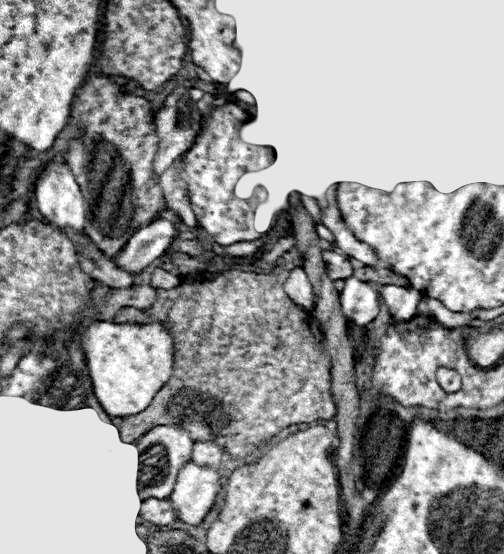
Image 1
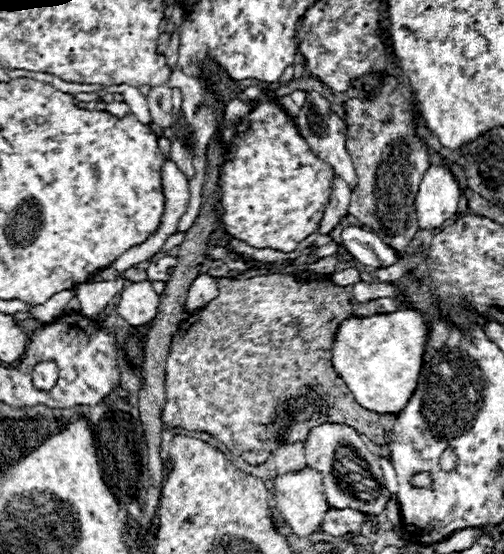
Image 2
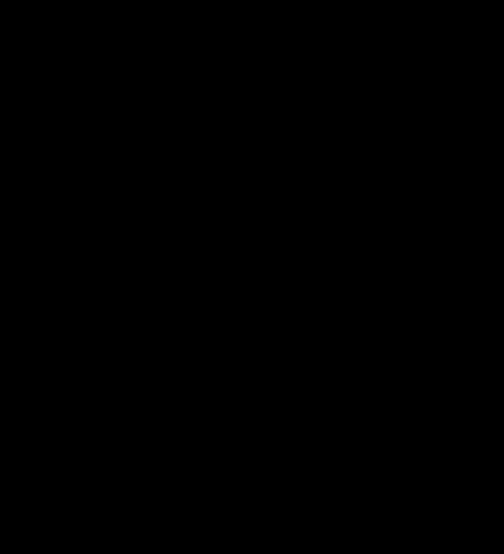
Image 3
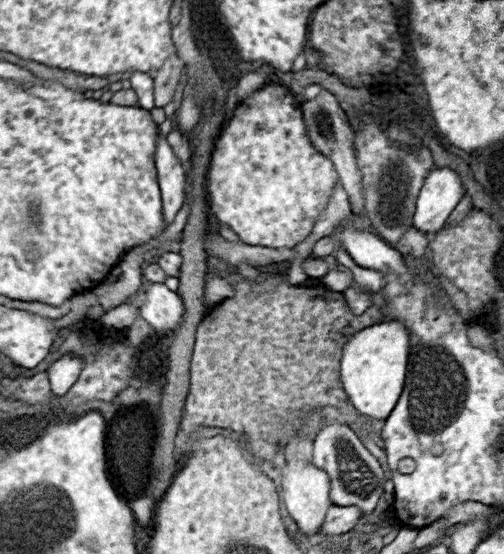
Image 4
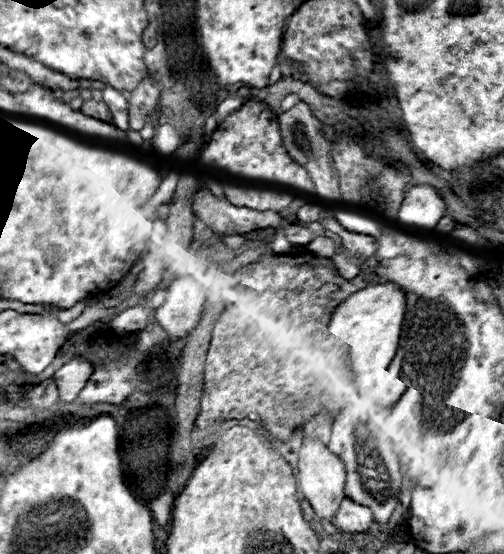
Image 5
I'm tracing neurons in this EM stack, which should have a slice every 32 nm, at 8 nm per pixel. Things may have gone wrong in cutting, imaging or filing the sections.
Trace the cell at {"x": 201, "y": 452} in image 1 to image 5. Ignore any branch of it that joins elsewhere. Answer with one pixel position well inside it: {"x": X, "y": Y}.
{"x": 321, "y": 424}

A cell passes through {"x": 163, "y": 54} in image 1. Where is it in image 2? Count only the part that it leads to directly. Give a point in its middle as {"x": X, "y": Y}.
{"x": 340, "y": 34}

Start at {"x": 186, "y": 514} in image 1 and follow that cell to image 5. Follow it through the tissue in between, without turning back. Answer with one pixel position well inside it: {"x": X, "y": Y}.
{"x": 322, "y": 475}

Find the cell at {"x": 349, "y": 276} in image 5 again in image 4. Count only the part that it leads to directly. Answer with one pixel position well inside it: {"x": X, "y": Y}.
{"x": 358, "y": 304}

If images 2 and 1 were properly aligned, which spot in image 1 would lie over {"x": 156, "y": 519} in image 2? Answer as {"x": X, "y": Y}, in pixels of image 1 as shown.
{"x": 342, "y": 506}

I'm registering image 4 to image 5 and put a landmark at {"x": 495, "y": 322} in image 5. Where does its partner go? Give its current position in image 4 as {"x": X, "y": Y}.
{"x": 493, "y": 364}

